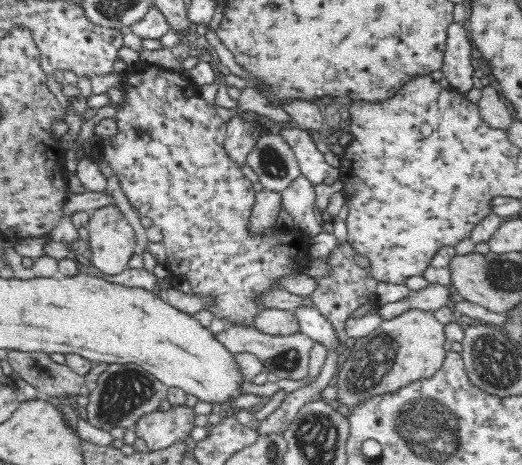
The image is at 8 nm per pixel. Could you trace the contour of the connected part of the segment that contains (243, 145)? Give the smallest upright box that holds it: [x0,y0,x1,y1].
[225,114,259,164]

